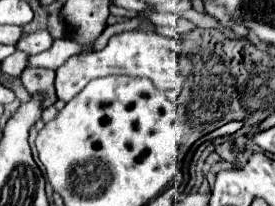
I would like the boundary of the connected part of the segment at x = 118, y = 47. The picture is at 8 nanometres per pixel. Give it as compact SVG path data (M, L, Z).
M121 32L111 36L109 44L101 52L89 52L89 54L79 54L71 56L55 76L55 92L57 98L63 102L69 102L87 82L99 76L109 76L109 74L125 74L125 76L145 76L149 78L157 90L181 90L183 88L183 76L177 64L179 54L173 52L171 48L173 40L167 36L157 36L151 32Z

